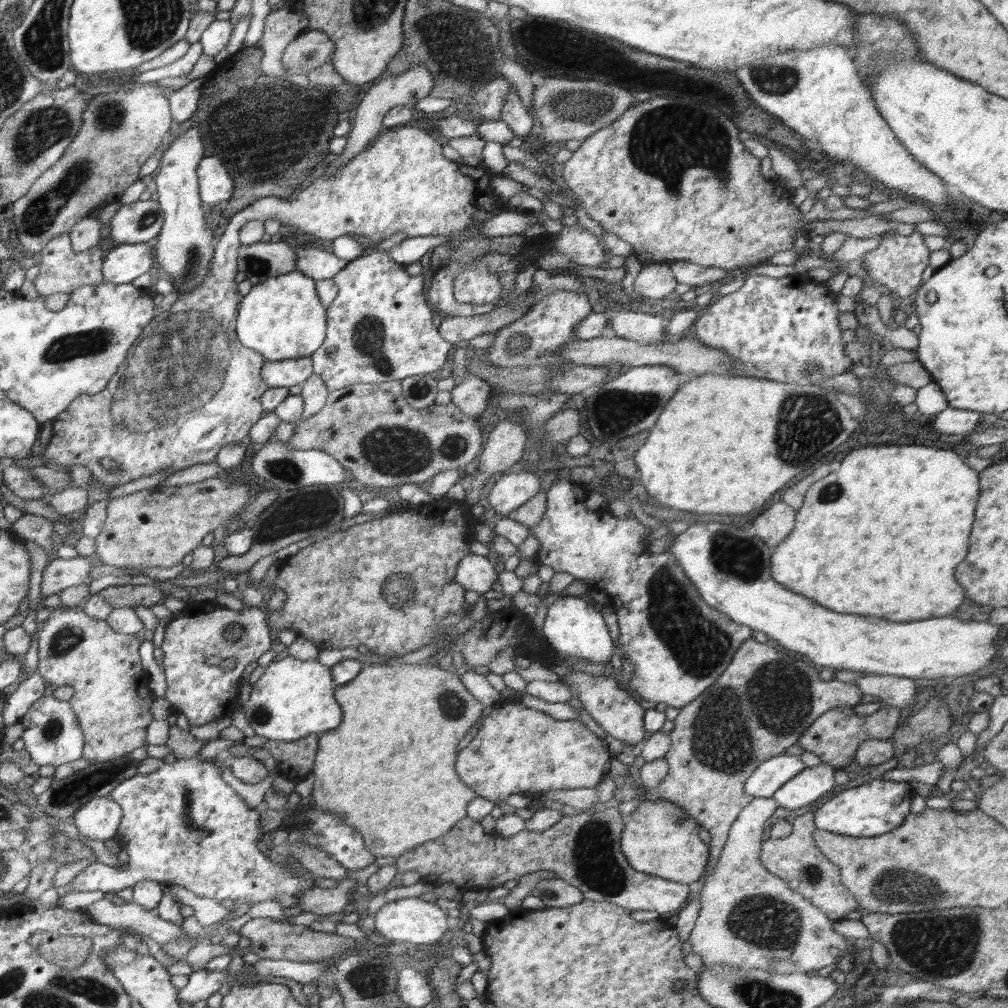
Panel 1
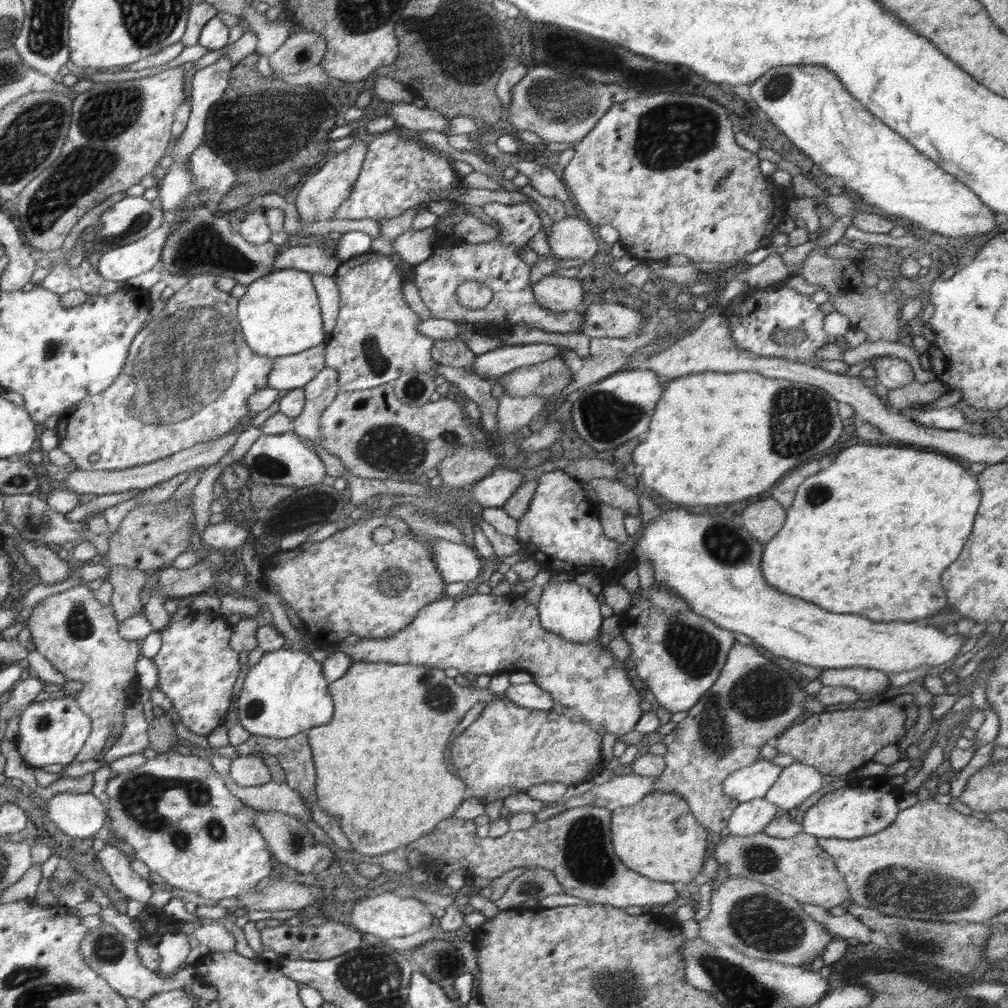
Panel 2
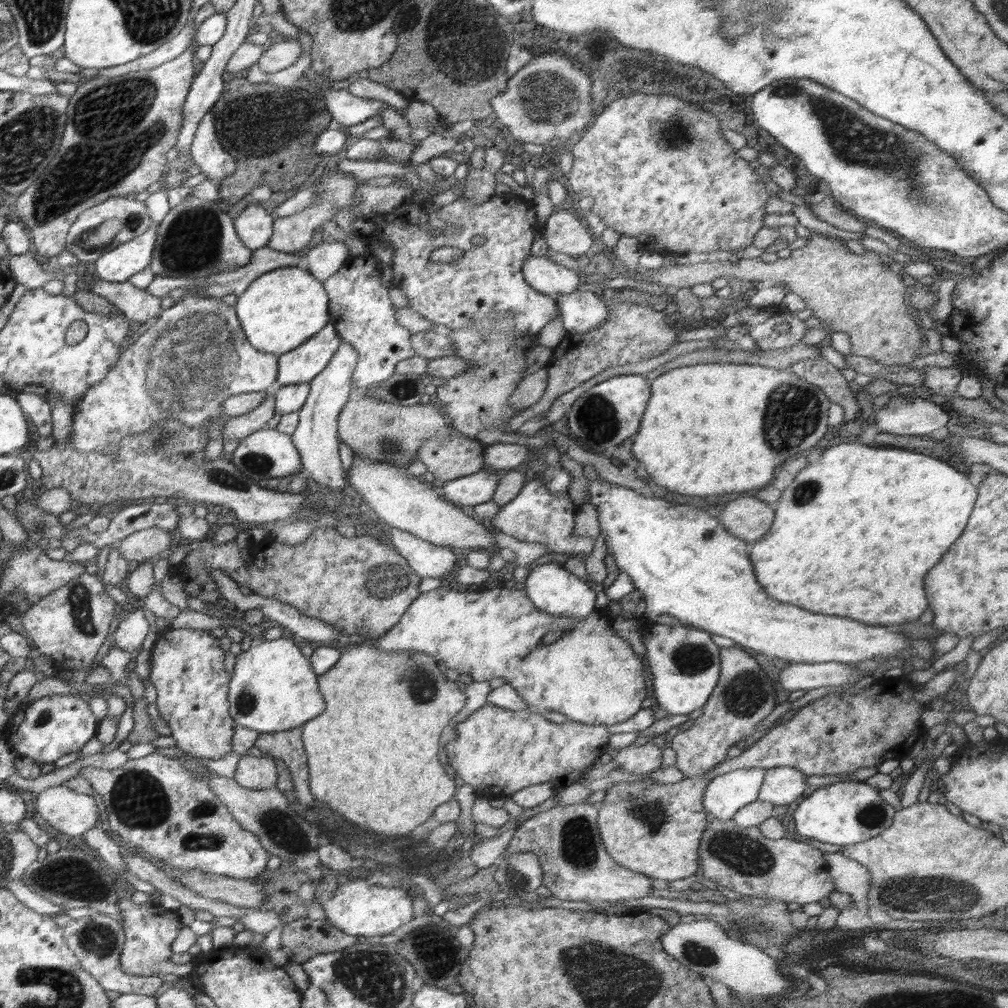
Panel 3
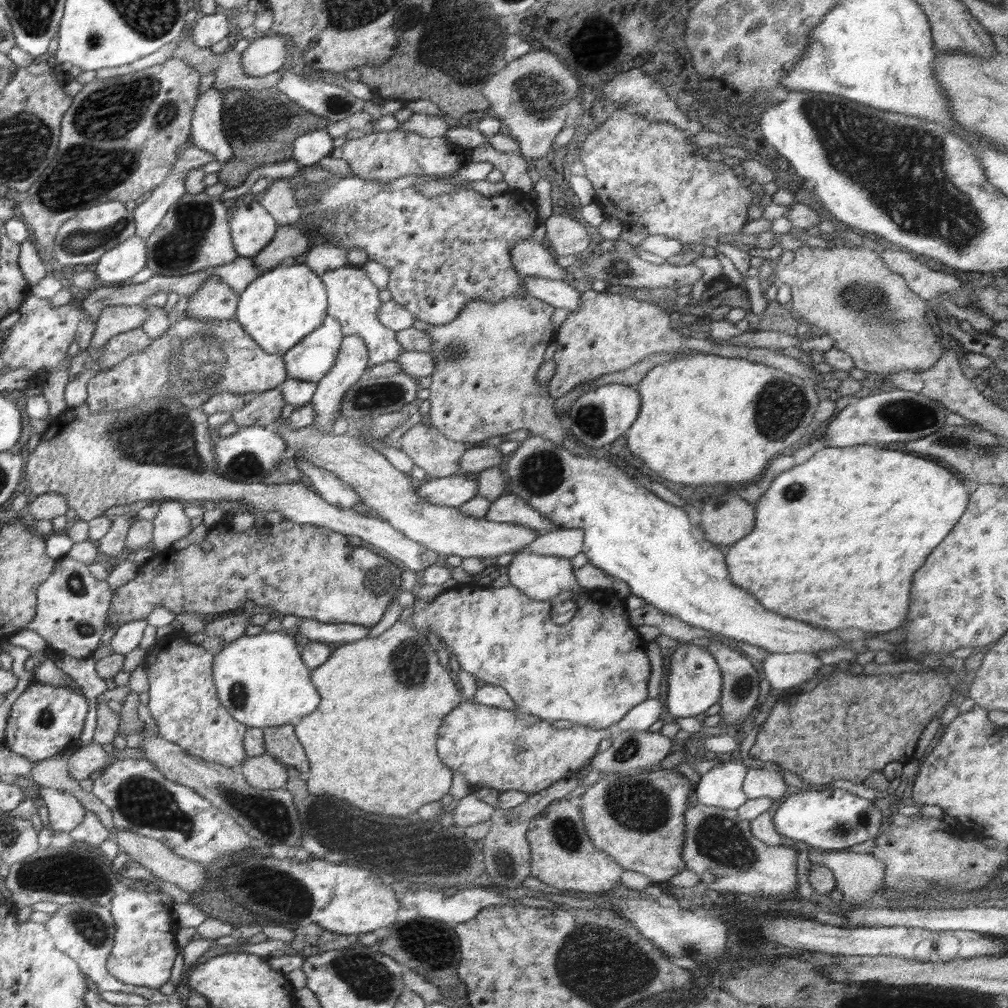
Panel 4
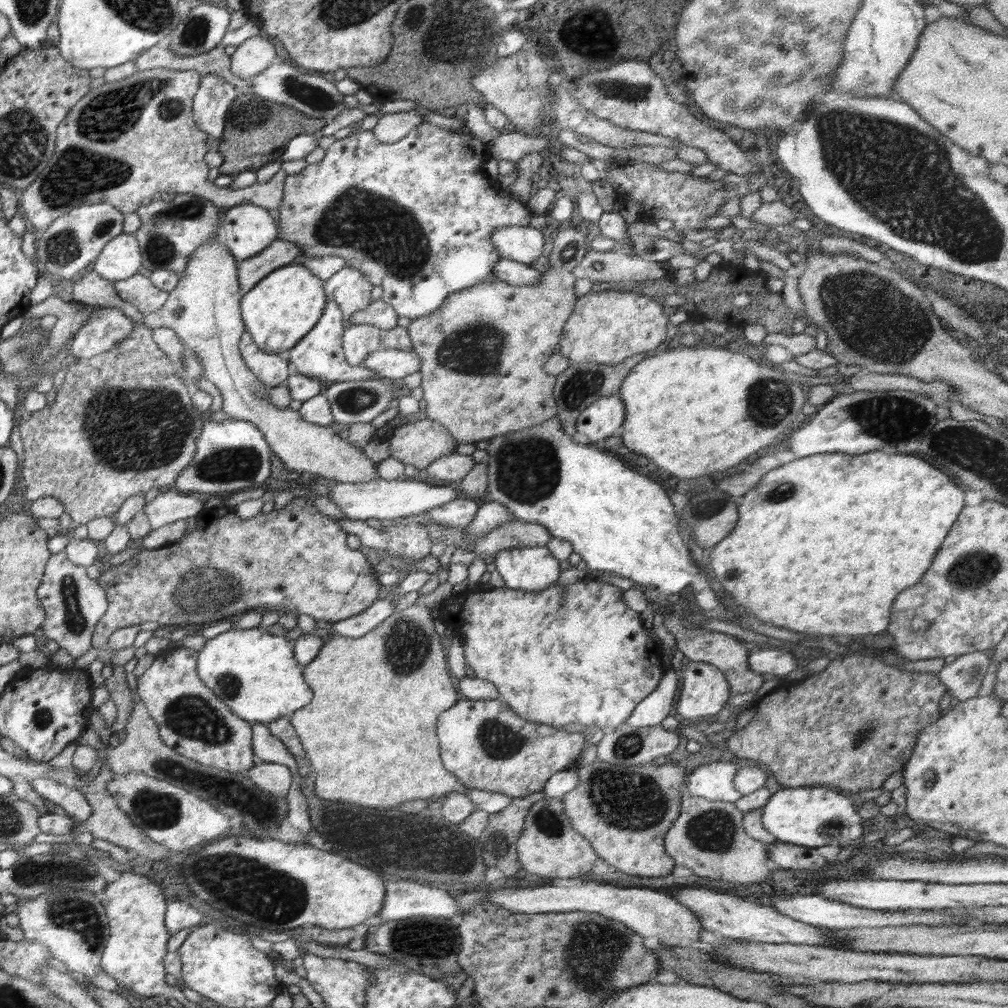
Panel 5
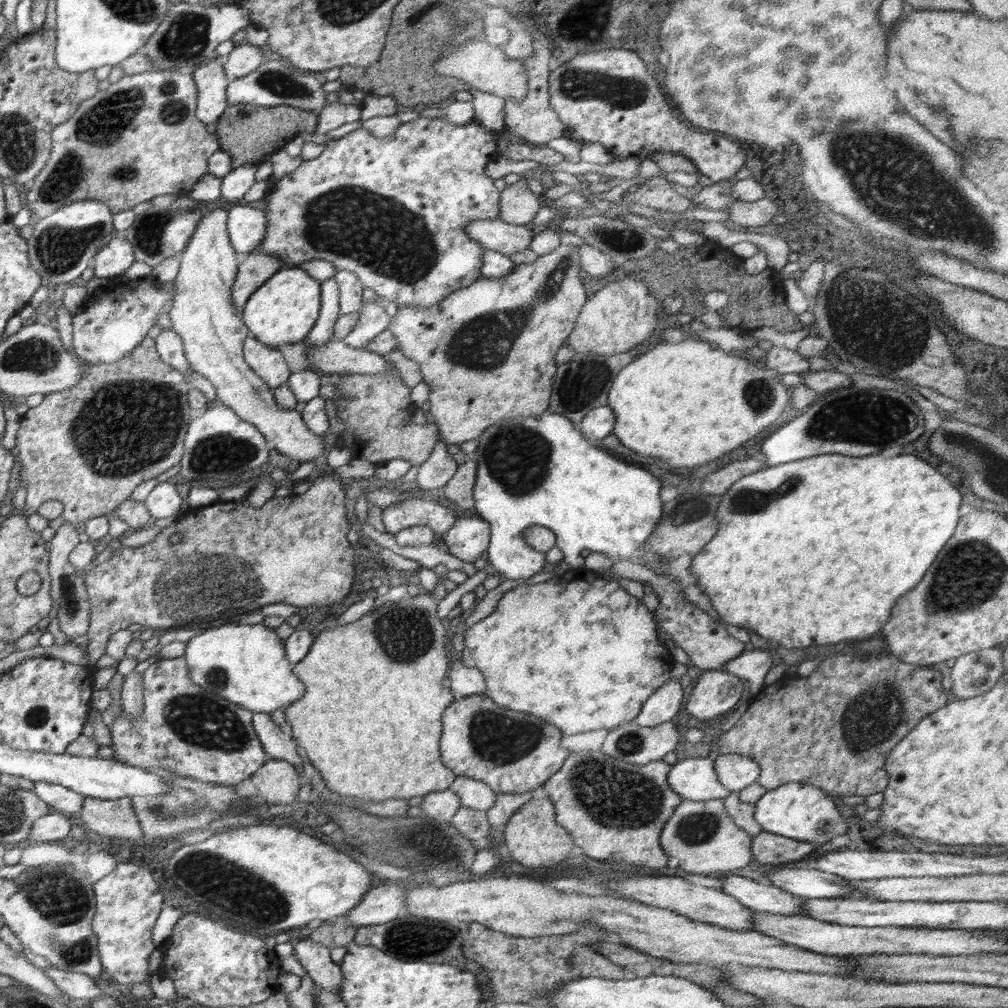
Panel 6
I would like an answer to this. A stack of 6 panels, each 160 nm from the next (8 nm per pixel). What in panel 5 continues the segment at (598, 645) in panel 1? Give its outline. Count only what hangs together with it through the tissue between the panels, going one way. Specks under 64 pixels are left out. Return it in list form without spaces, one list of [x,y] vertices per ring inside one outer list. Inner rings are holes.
[[[522,547],[499,550],[492,558],[496,564],[496,570],[500,573],[506,587],[525,591],[538,591],[557,584],[560,571],[560,560],[549,553],[548,547]]]

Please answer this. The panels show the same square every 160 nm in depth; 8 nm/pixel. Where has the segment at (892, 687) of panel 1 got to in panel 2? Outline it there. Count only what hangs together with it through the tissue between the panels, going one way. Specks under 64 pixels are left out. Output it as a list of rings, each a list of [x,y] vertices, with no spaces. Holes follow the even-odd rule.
[[[864,667],[824,669],[819,679],[823,686],[847,686],[860,694],[878,695],[891,688],[887,673]]]

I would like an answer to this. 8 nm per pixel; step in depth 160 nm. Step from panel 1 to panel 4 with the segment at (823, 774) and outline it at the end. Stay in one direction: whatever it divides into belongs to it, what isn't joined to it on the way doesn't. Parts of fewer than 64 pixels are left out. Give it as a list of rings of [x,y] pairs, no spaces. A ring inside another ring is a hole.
[[[753,767],[747,769],[743,784],[748,799],[779,799],[785,795],[787,787],[780,773]]]

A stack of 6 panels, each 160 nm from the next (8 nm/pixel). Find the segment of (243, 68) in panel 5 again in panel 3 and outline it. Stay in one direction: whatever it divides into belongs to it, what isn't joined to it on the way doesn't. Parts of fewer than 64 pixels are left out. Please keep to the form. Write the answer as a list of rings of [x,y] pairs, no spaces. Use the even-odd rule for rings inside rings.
[[[276,39],[270,48],[264,49],[262,56],[257,60],[260,70],[271,73],[289,66],[298,60],[302,50],[302,44],[296,39]]]

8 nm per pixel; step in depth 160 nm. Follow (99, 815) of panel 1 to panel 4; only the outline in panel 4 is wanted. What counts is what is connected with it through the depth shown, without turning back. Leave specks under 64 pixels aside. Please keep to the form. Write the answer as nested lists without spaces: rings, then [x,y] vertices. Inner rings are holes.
[[[42,787],[40,796],[39,804],[48,808],[49,824],[53,830],[69,833],[81,824],[88,813],[88,808],[67,792]]]

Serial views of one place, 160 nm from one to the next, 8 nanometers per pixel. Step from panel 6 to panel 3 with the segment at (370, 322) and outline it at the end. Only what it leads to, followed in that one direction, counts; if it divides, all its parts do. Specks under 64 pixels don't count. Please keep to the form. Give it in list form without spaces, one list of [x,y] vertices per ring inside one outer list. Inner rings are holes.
[[[341,343],[327,367],[310,386],[309,396],[302,408],[298,411],[299,423],[292,434],[293,442],[297,445],[302,458],[302,472],[315,483],[323,484],[325,489],[344,492],[346,476],[338,453],[339,436],[337,420],[340,411],[347,403],[352,389],[350,379],[354,375],[354,368],[358,362],[355,348],[348,343]]]

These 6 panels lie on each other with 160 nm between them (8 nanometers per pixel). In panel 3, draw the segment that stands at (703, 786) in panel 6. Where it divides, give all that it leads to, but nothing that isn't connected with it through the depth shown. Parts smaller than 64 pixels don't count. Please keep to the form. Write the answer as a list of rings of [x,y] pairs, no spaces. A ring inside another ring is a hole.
[[[739,768],[715,777],[706,786],[703,804],[710,818],[727,821],[743,806],[757,801],[764,768]]]

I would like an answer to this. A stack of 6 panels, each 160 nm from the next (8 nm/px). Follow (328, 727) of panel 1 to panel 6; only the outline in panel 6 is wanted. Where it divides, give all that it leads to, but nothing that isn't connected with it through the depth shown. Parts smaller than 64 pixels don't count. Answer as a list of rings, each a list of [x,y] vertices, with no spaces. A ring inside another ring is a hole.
[[[236,622],[204,629],[202,634],[189,638],[183,654],[195,683],[252,713],[264,714],[289,707],[306,694],[307,686],[294,673],[294,663],[286,656],[274,629],[262,623]]]

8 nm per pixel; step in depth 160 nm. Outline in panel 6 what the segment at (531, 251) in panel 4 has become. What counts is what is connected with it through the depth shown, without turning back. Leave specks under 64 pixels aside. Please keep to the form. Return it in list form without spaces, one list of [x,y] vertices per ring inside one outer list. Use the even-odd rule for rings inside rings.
[[[501,218],[474,221],[466,231],[485,249],[508,256],[530,248],[530,242],[534,240],[532,230],[528,230],[526,225],[507,223]]]

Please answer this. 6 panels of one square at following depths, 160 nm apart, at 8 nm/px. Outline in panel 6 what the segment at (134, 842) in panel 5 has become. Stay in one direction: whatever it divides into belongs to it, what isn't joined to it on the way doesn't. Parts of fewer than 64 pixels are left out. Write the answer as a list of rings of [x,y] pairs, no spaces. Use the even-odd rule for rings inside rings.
[[[86,796],[77,813],[89,830],[120,840],[146,842],[130,797],[98,799]]]

